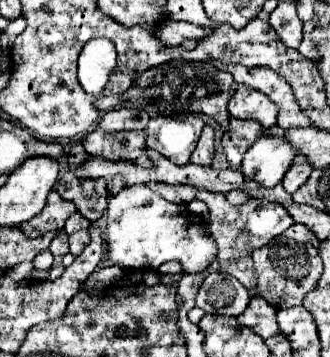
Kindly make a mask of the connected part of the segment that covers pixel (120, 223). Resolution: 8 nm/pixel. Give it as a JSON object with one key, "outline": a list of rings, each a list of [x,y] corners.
{"outline":[[[136,184],[110,196],[106,212],[106,264],[124,270],[156,270],[168,260],[178,260],[186,274],[204,272],[216,258],[216,242],[204,232],[202,220],[182,204],[172,204],[152,192],[146,184]]]}

